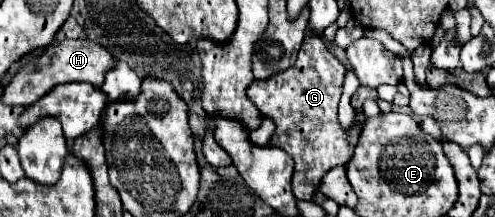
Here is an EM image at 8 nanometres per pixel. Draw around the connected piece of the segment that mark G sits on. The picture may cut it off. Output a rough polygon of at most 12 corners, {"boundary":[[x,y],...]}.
{"boundary":[[304,40],[290,70],[252,82],[294,160],[294,196],[354,154],[338,120],[342,62]]}

